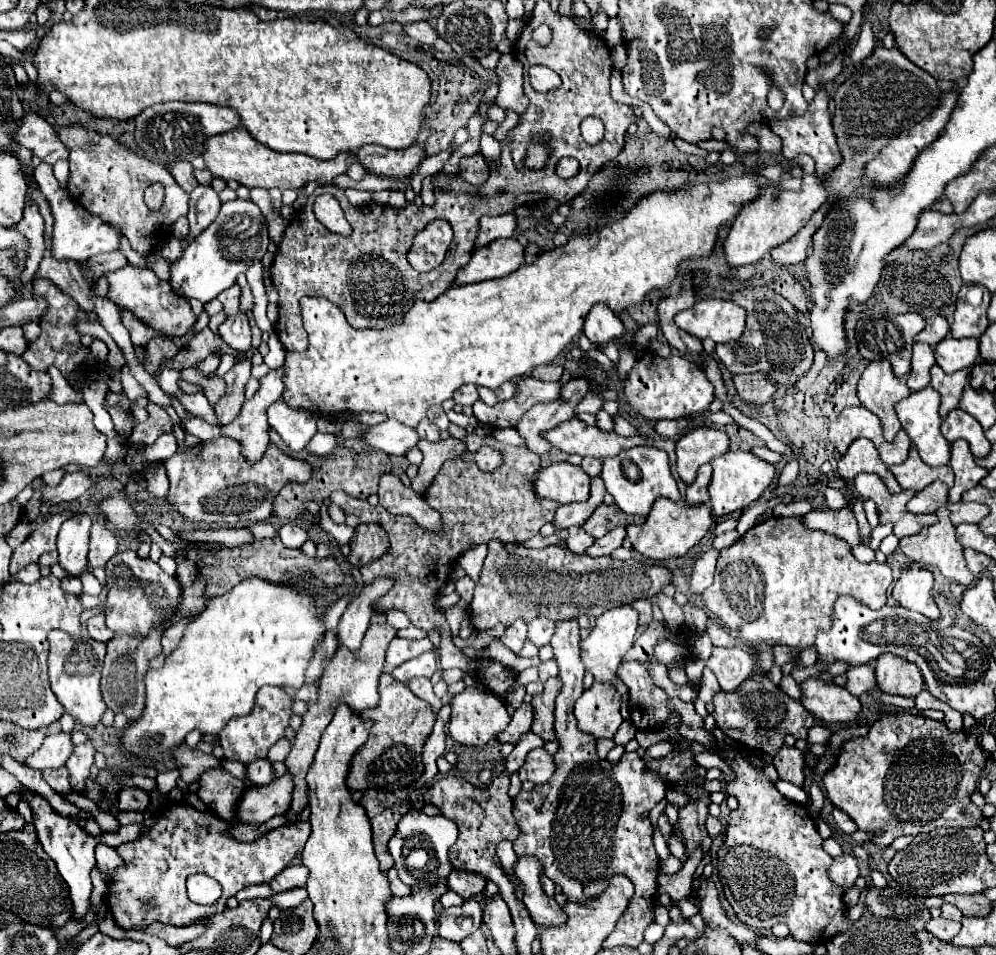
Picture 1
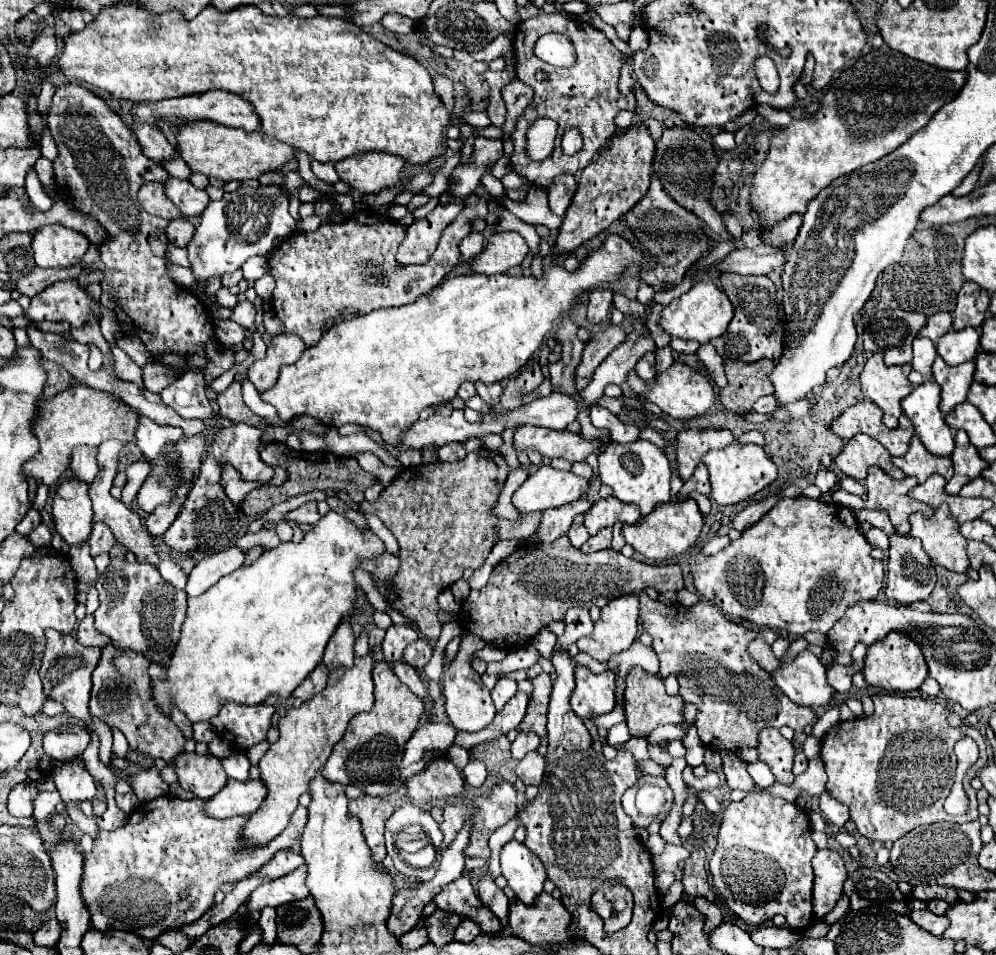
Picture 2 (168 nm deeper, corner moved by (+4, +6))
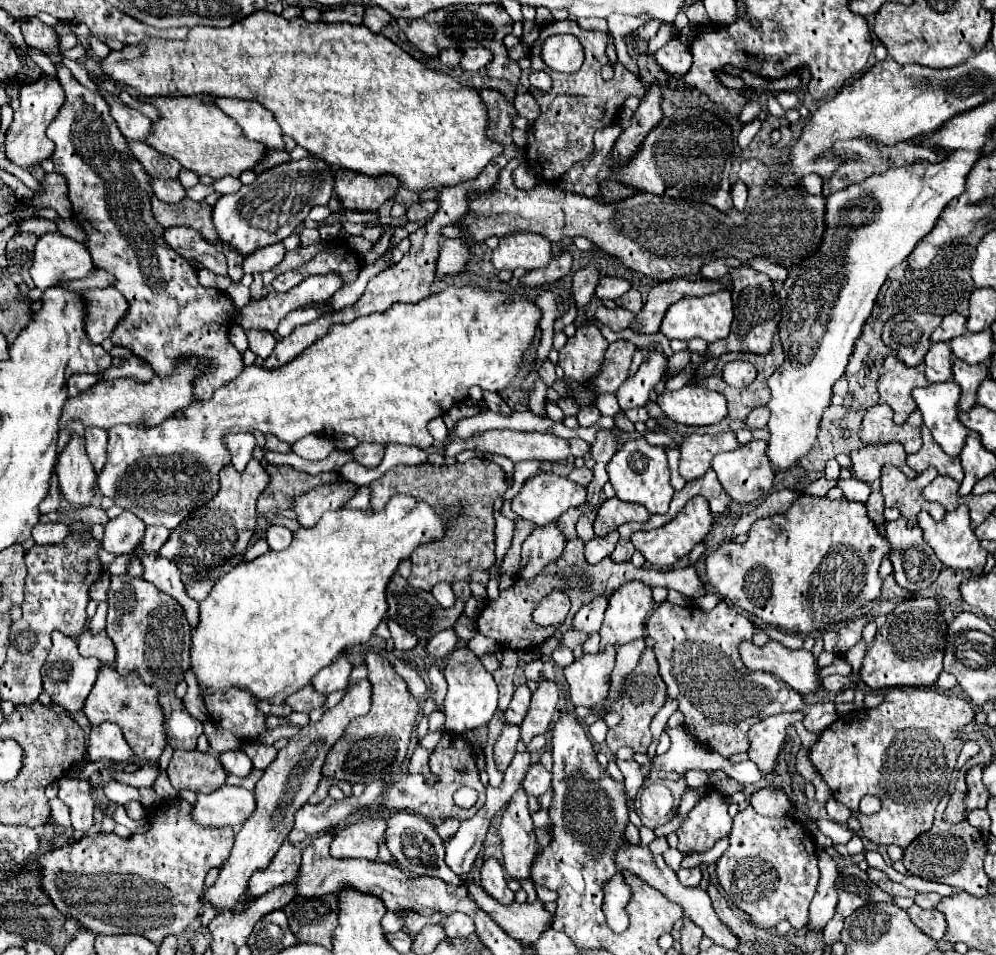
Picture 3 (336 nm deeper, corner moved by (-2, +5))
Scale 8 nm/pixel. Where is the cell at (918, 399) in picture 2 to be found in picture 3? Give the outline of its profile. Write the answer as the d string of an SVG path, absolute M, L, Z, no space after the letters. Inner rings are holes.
M954 381L930 383L928 387L912 391L918 409L924 415L924 425L930 429L934 441L950 457L960 455L968 429L958 423L960 385Z

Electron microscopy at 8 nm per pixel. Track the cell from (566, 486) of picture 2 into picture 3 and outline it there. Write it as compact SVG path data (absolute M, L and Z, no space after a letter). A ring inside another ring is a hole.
M538 473L536 477L528 479L520 491L520 495L512 501L512 511L526 519L532 521L534 525L542 527L542 525L550 525L554 523L564 511L568 511L570 507L580 507L586 503L586 489L582 485L572 483L568 477L556 475L556 473Z

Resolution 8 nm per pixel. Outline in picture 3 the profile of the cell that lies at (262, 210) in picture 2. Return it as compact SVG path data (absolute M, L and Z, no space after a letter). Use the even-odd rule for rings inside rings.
M320 157L288 161L262 171L250 185L242 185L234 195L222 195L214 205L214 225L222 243L234 245L244 255L260 247L278 243L294 233L314 205L328 205L334 193L334 173L338 167Z

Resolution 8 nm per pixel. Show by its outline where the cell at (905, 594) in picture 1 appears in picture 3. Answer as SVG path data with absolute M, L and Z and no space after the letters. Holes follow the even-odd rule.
M898 517L896 521L886 523L886 541L890 543L888 559L892 561L892 567L894 567L894 579L896 579L896 583L900 587L908 589L910 593L916 593L920 589L930 587L936 581L936 577L938 577L938 573L942 569L942 563L934 555L932 547L924 541L922 529L918 525L906 527L906 519Z

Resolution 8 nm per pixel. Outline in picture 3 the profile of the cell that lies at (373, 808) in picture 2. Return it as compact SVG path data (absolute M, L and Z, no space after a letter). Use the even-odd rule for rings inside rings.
M376 817L352 823L342 831L338 831L336 839L332 841L330 855L336 859L358 857L374 861L378 855L378 841L384 839L384 831L386 831L386 821Z

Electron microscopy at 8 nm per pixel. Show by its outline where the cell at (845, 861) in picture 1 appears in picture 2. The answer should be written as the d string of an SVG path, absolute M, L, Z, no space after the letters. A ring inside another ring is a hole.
M818 850L814 860L814 914L822 920L840 900L844 882L848 878L844 860L832 850Z

